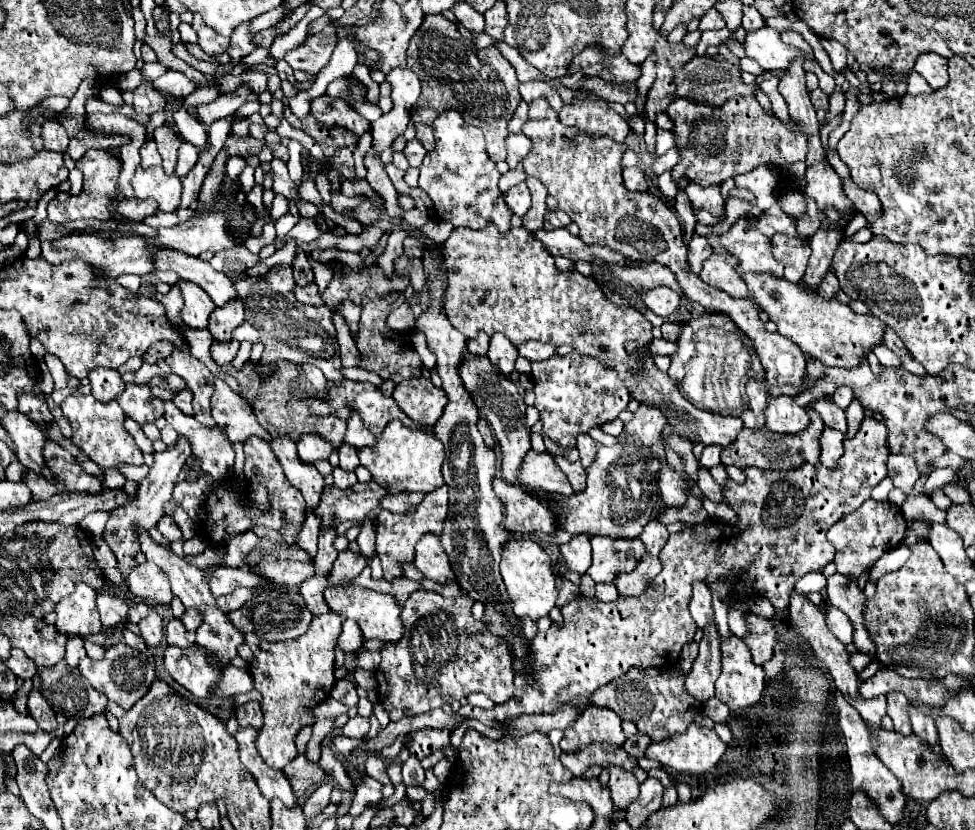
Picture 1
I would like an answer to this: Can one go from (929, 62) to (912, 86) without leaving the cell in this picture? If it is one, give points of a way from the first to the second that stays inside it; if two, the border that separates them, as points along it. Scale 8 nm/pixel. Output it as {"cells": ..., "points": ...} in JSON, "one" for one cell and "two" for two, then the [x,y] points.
{"cells":"two","points":[[912,70],[921,74],[934,91]]}

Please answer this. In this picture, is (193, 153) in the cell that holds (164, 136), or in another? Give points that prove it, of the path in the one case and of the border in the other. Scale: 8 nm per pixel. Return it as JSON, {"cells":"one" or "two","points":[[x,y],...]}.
{"cells":"two","points":[[175,175],[175,168],[178,160],[178,149],[181,145],[182,140]]}

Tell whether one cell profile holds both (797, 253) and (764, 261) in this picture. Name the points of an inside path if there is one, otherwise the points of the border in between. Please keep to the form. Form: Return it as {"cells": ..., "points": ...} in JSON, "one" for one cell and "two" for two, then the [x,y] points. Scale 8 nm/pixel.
{"cells":"two","points":[[771,239],[772,255],[784,266],[783,277]]}

